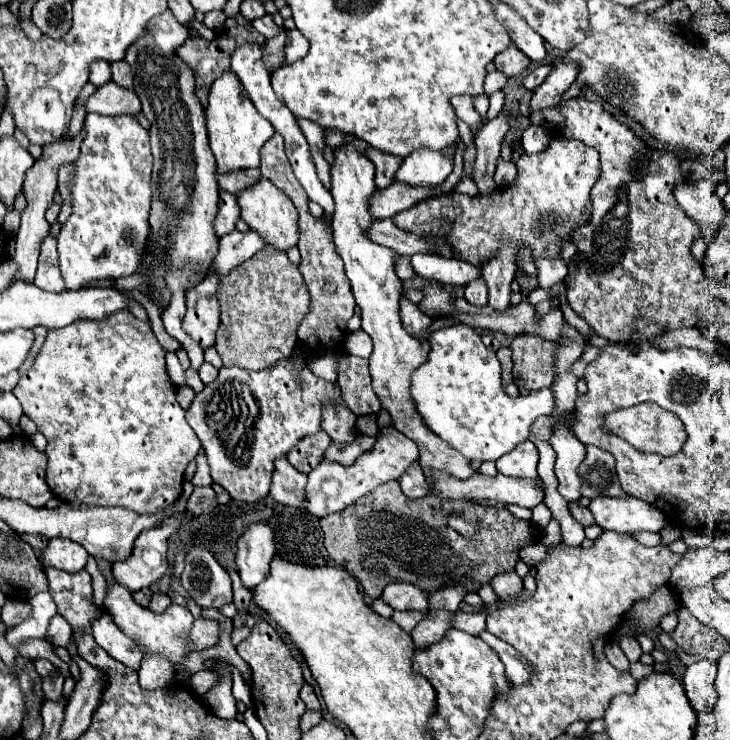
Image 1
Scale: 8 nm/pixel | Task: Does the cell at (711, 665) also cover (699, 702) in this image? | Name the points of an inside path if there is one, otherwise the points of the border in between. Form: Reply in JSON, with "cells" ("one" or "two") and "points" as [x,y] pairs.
{"cells":"one","points":[[699,682]]}

